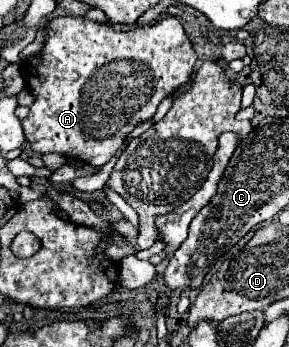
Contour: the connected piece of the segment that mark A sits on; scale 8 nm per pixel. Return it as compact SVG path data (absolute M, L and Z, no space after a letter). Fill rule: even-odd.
M57 16L45 24L45 44L35 54L23 60L21 72L35 102L29 106L29 116L23 120L25 136L31 150L37 154L57 152L75 156L91 166L107 164L123 140L135 126L147 122L163 98L185 86L193 74L197 54L187 38L181 22L175 16L165 16L155 24L121 30L109 22L93 22L87 18Z

